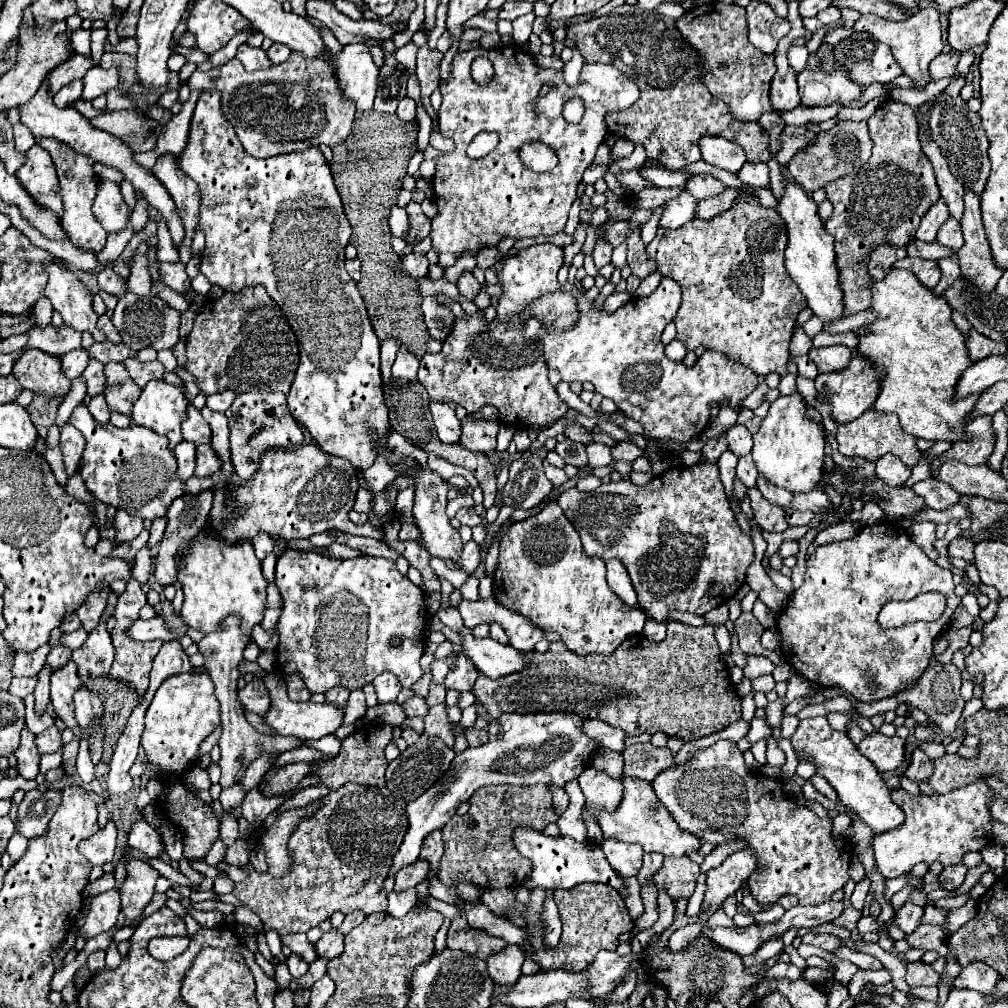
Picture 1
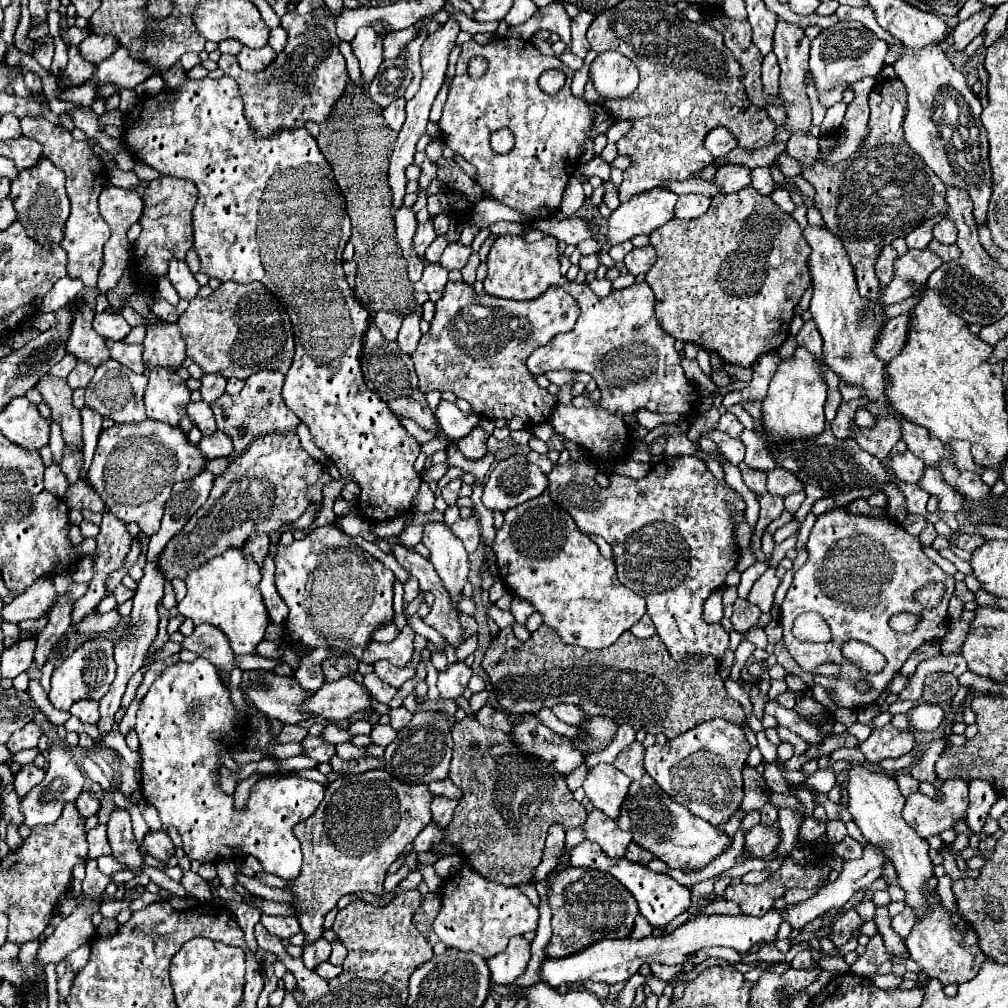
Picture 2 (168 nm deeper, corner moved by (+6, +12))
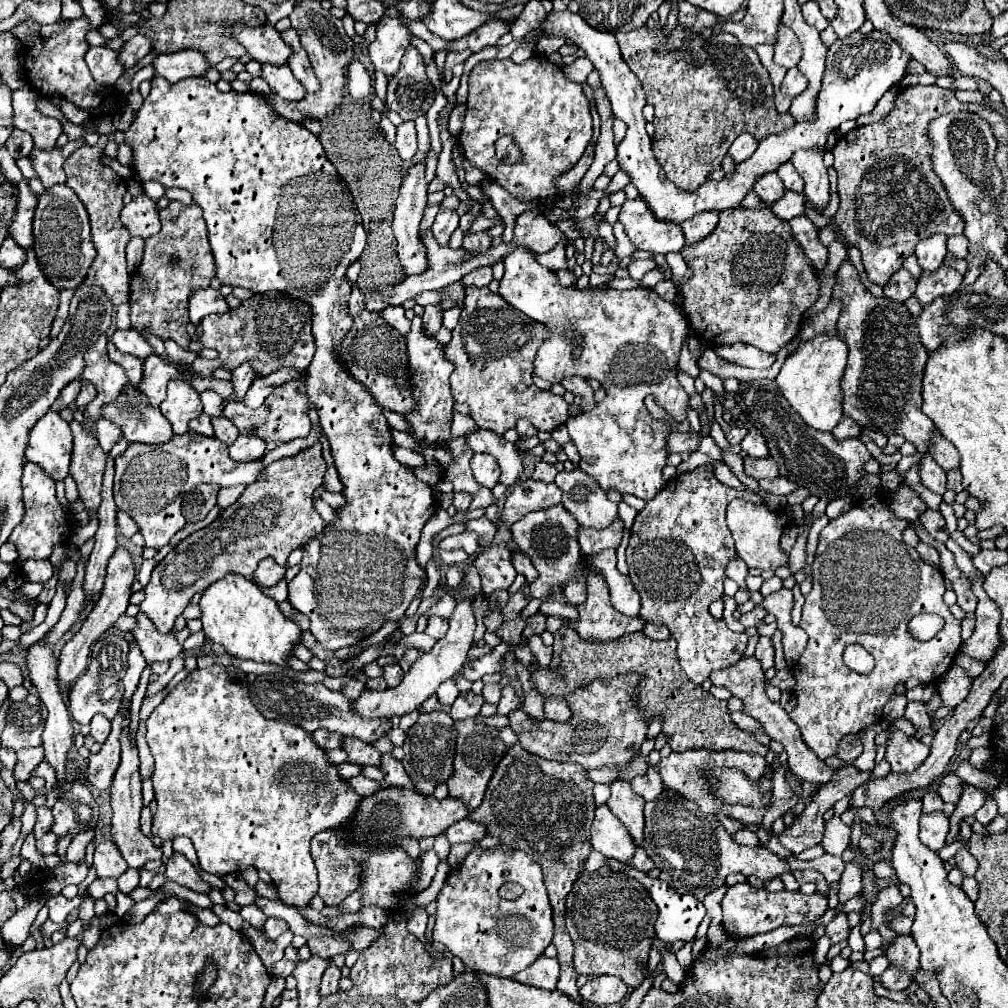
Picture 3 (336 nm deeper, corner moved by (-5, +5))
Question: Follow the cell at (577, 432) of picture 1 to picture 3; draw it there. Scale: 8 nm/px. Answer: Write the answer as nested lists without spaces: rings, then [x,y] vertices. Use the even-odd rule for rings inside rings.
[[[516,247],[502,259],[502,263],[504,277],[498,295],[530,319],[546,323],[554,331],[554,335],[538,349],[534,373],[552,383],[558,383],[564,377],[582,375],[586,379],[598,379],[606,389],[606,397],[596,409],[566,421],[572,443],[582,457],[580,469],[592,475],[604,491],[616,489],[650,501],[666,485],[662,469],[668,455],[666,437],[672,429],[666,421],[658,423],[650,419],[644,397],[652,395],[678,423],[688,415],[688,395],[676,379],[680,351],[689,335],[684,315],[674,303],[660,299],[652,289],[644,287],[628,291],[608,289],[598,293],[562,287],[556,273],[540,265],[536,253],[526,247]],[[568,327],[584,335],[580,359],[566,355],[566,345],[570,345],[570,341],[564,337],[564,331]]]

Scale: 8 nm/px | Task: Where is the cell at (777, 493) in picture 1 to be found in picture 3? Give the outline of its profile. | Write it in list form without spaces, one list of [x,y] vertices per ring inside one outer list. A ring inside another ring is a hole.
[[[752,427],[752,429],[748,431],[748,435],[742,439],[740,447],[742,447],[742,451],[744,451],[746,455],[750,455],[750,457],[754,457],[754,459],[766,459],[766,457],[768,457],[766,441],[764,441],[764,437],[760,435],[760,431],[754,429],[754,427]]]

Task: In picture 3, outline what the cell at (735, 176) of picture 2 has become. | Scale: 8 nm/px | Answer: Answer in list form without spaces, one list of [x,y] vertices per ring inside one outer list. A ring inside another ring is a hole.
[[[764,173],[754,181],[754,193],[764,201],[764,203],[774,203],[776,199],[782,197],[782,191],[786,187],[782,187],[780,179],[776,173]]]

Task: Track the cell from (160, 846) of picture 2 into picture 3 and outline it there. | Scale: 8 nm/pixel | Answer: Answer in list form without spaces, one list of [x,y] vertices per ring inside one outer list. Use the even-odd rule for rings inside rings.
[[[174,853],[168,861],[166,861],[166,877],[170,881],[176,881],[178,885],[184,885],[192,891],[198,893],[208,893],[210,885],[206,881],[202,881],[202,877],[196,873],[194,865],[180,853]]]

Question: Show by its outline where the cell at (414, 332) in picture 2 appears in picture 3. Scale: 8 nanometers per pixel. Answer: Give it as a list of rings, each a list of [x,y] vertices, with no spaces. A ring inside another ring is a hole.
[[[438,305],[426,307],[426,311],[422,315],[422,325],[424,325],[426,335],[434,337],[438,333],[438,329],[442,327],[442,309]]]

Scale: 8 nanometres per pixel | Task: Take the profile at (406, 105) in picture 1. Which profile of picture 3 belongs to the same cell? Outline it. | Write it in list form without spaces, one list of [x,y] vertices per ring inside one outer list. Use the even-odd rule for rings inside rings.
[[[404,121],[402,125],[398,125],[398,133],[396,133],[396,149],[400,153],[402,159],[412,159],[416,153],[416,129],[414,129],[414,121]]]

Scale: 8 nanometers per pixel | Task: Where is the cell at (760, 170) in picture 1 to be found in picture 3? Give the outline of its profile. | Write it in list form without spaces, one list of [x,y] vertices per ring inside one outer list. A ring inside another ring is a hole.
[[[784,191],[784,195],[772,205],[774,215],[778,215],[784,221],[790,221],[804,213],[804,197],[794,191]]]

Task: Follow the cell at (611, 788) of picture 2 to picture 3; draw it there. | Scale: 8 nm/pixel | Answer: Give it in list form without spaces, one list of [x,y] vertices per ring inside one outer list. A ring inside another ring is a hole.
[[[616,779],[610,785],[610,799],[608,799],[606,805],[628,827],[636,845],[642,843],[642,831],[644,831],[642,807],[644,807],[644,803],[646,801],[632,791],[628,781]]]

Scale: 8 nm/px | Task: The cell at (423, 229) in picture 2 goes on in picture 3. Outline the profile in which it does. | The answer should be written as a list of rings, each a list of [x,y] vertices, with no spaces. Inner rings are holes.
[[[440,211],[436,215],[436,221],[432,225],[432,235],[440,247],[448,245],[450,235],[454,233],[454,229],[458,229],[458,219],[460,217],[456,211]]]

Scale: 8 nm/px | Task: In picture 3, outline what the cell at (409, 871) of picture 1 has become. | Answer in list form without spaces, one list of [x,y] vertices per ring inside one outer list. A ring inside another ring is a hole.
[[[462,819],[454,825],[450,825],[446,831],[442,831],[442,835],[450,841],[450,845],[456,845],[456,843],[470,843],[470,841],[482,839],[486,835],[486,831],[484,831],[484,827],[480,827],[480,823]]]

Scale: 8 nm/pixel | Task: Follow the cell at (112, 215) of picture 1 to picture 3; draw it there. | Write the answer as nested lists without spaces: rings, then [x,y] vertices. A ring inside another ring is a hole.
[[[146,195],[134,197],[128,205],[124,205],[120,213],[120,221],[130,235],[138,235],[138,237],[152,237],[154,233],[160,231],[158,209],[152,203],[152,199]]]

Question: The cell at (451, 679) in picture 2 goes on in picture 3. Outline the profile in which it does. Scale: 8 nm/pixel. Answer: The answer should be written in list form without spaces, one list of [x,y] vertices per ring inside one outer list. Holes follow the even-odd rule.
[[[466,691],[466,693],[460,693],[452,705],[452,711],[450,711],[450,717],[452,719],[468,719],[468,717],[476,717],[480,713],[480,707],[482,707],[484,699],[482,695],[476,695],[474,691]]]

